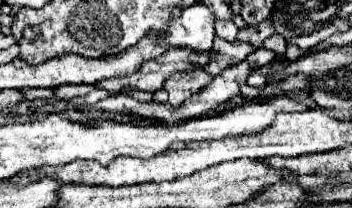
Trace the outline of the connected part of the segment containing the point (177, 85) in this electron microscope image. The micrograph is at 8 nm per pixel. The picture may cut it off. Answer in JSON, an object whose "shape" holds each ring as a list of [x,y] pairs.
{"shape":[[[196,70],[190,74],[174,74],[170,80],[164,82],[164,90],[170,94],[170,104],[172,106],[180,106],[182,102],[186,102],[190,96],[198,94],[202,88],[208,86],[208,82],[212,80],[212,76],[204,70]]]}

